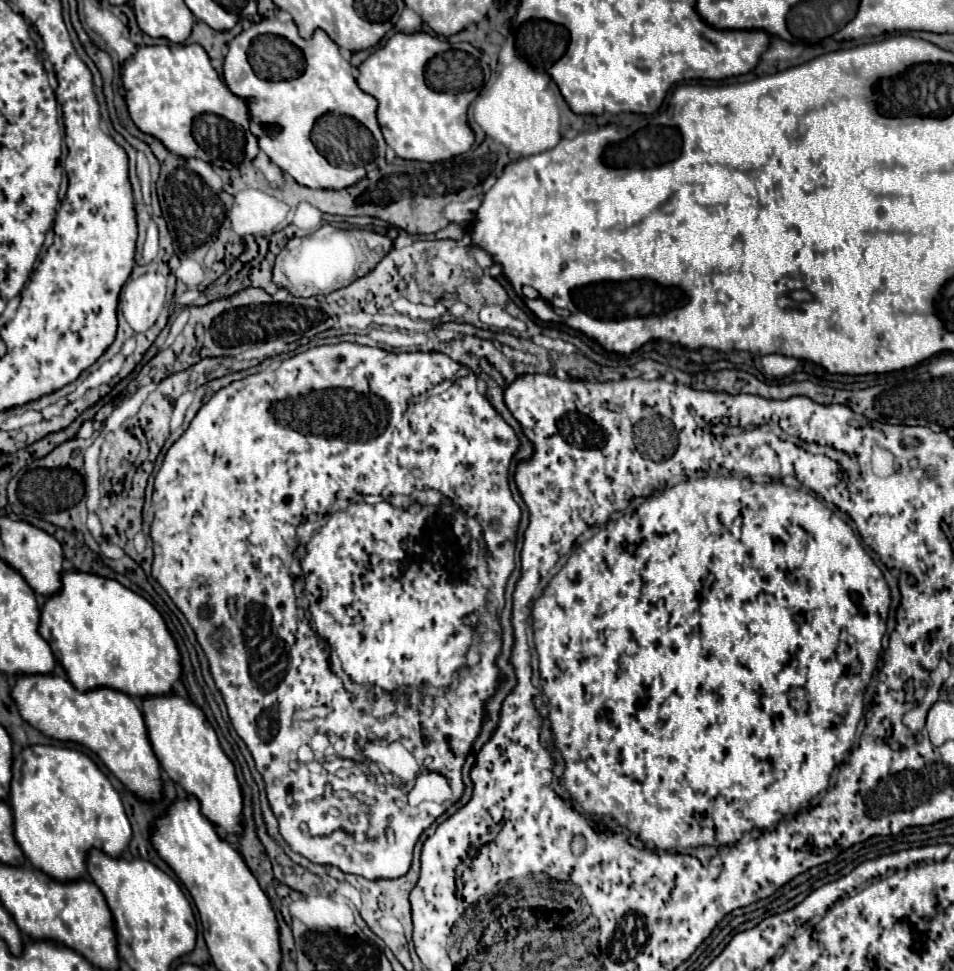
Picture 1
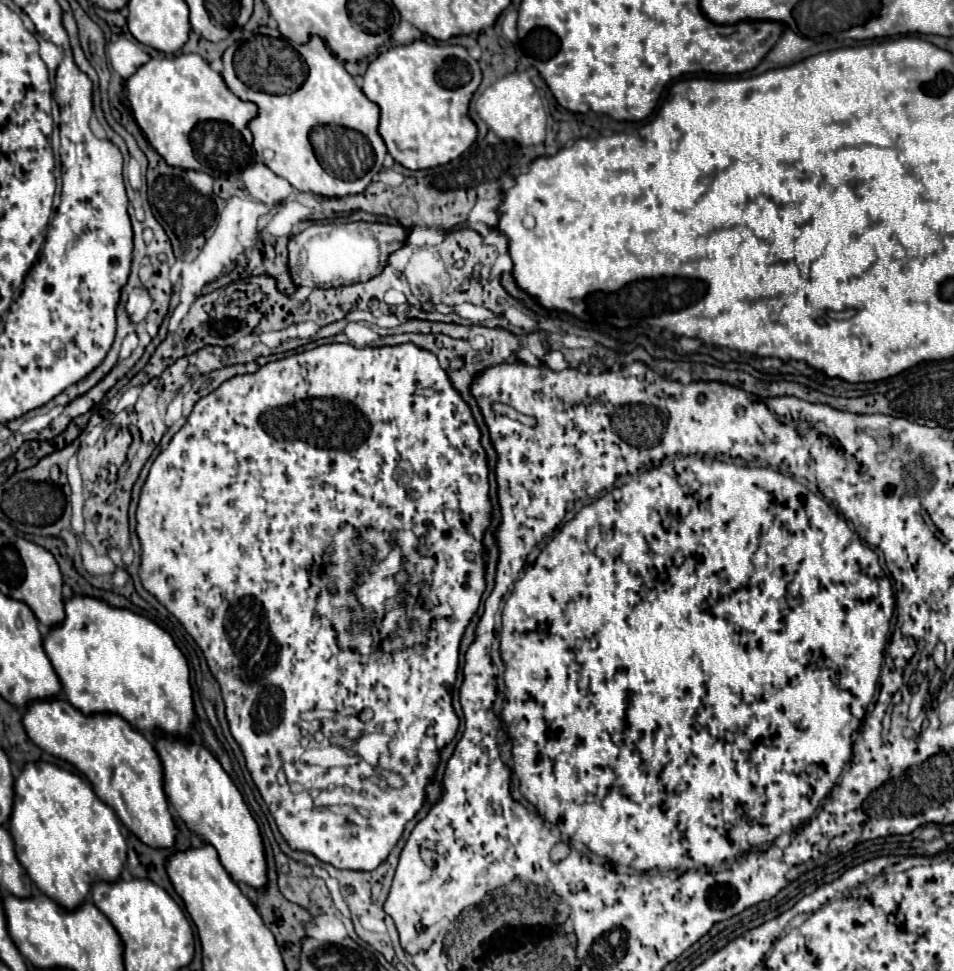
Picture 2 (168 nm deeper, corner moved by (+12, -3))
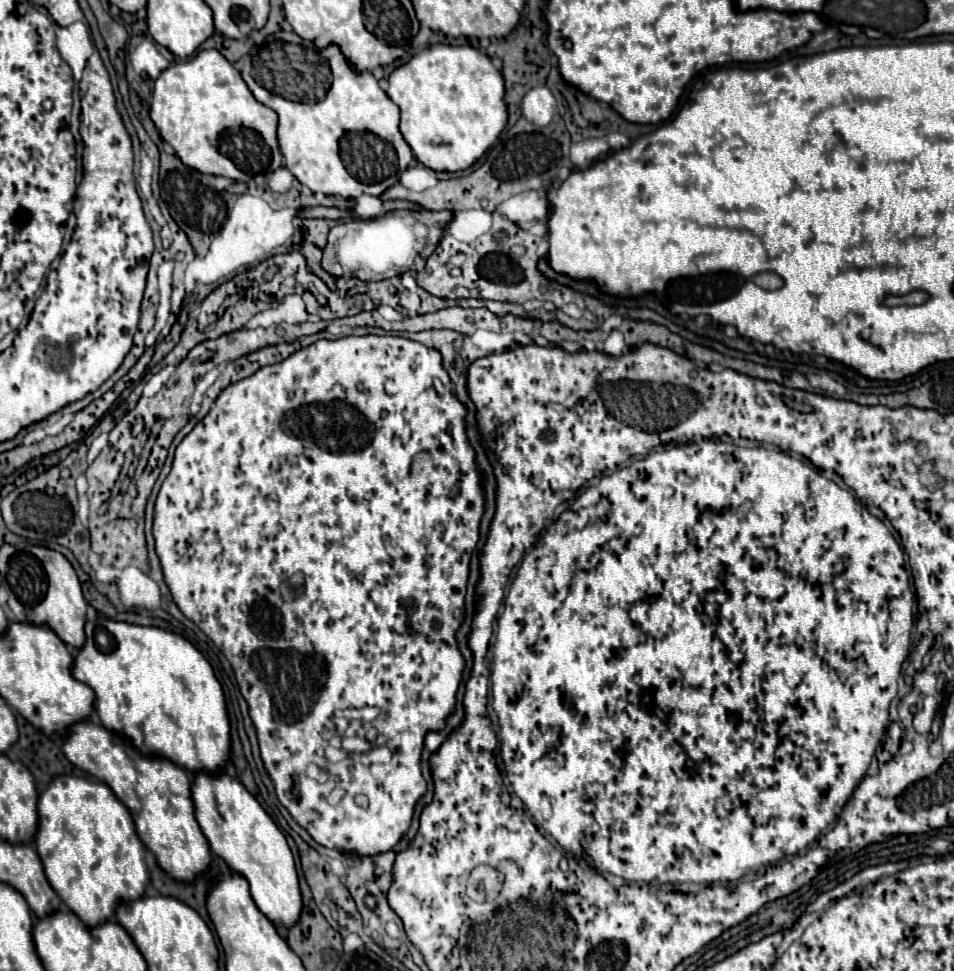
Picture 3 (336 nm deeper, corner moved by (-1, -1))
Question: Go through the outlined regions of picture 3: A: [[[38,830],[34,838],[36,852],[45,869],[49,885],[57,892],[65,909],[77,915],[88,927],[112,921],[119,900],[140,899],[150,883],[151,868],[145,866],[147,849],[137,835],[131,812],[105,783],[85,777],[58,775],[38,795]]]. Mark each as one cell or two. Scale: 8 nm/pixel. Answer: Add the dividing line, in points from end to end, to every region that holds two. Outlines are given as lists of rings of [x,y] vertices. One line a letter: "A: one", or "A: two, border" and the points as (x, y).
A: one

